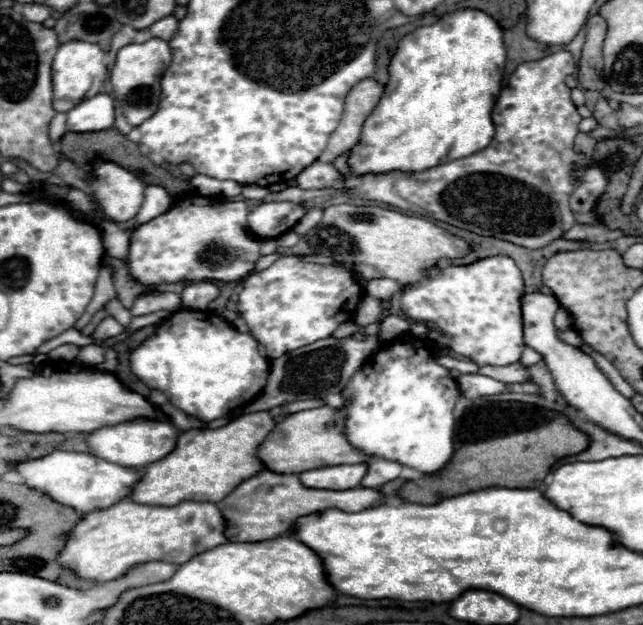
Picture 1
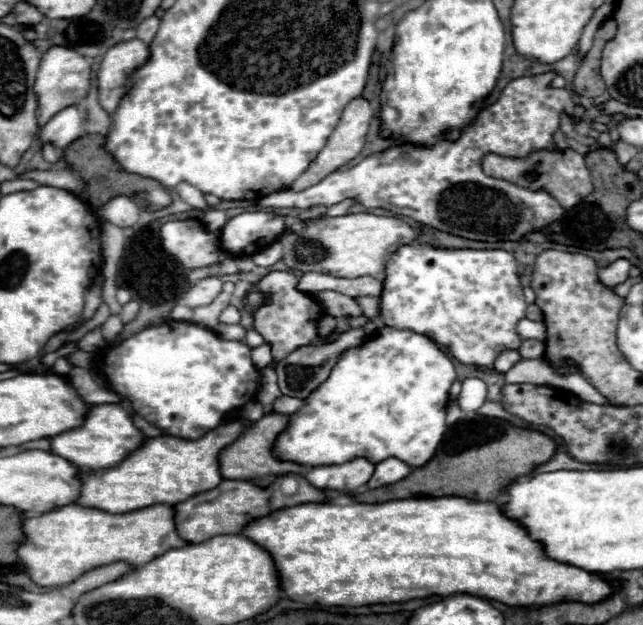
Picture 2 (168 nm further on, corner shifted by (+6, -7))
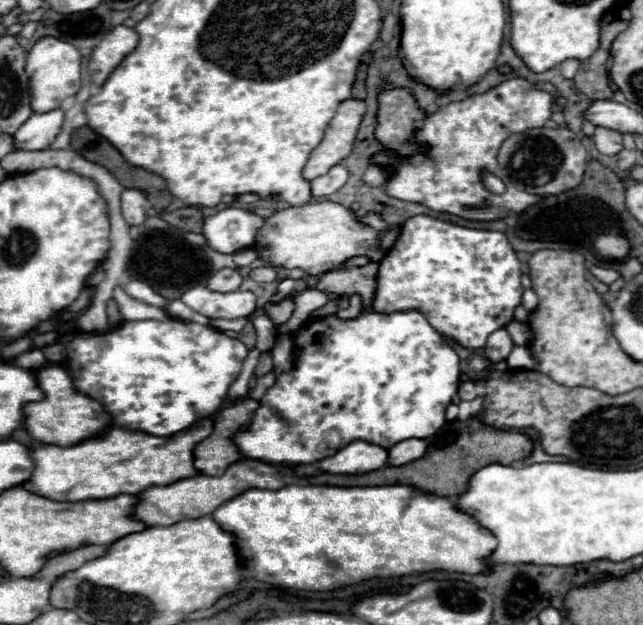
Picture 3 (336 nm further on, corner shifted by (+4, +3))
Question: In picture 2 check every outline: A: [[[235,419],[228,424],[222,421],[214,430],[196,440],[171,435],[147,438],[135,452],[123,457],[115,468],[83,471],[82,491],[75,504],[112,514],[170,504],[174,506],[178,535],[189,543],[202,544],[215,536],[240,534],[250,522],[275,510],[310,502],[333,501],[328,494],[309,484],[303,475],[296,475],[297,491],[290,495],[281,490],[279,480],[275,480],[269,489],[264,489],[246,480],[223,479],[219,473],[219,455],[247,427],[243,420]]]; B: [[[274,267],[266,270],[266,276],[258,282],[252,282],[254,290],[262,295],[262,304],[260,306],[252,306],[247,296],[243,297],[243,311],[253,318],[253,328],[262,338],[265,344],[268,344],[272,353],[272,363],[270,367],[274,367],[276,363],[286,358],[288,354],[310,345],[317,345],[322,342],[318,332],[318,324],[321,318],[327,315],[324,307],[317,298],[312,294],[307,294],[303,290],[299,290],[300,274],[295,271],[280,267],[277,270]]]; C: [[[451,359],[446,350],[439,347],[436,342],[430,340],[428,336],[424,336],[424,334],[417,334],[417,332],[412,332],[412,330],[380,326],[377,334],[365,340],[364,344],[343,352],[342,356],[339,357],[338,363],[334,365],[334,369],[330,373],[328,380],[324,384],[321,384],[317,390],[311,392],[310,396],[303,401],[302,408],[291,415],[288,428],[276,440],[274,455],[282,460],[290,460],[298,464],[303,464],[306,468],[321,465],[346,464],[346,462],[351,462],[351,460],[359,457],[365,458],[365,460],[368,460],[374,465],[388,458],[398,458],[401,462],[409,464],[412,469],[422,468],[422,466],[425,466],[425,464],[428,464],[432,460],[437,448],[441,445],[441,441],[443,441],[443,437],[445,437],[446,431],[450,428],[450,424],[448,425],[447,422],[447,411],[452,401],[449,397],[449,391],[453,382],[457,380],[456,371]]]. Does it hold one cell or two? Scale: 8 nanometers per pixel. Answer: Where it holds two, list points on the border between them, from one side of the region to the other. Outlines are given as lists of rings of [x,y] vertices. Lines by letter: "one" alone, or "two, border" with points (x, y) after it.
A: two, border (223, 479), (216, 487), (198, 492), (174, 506)
B: one
C: one

